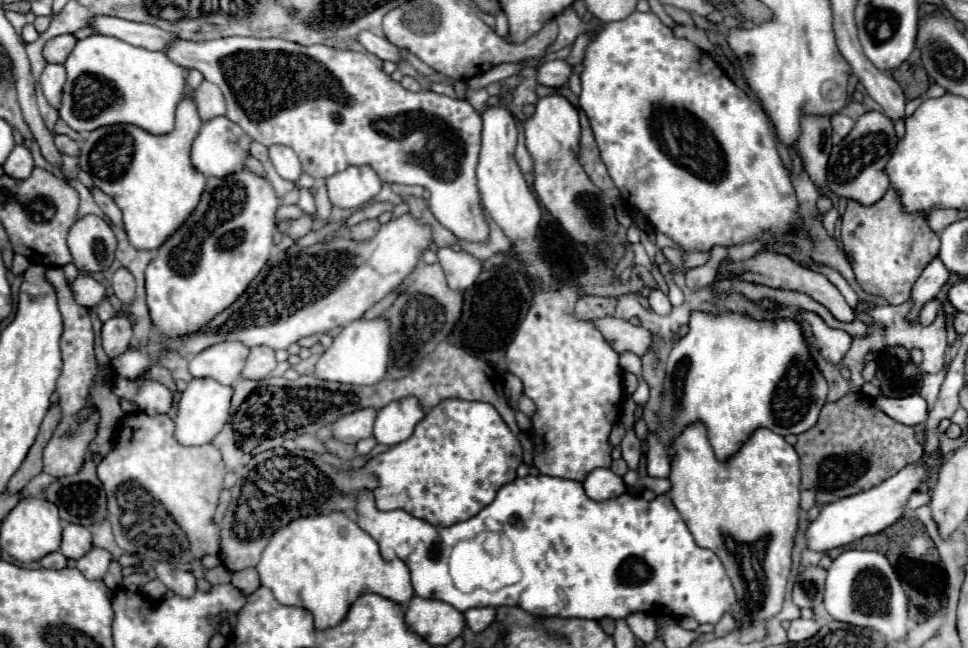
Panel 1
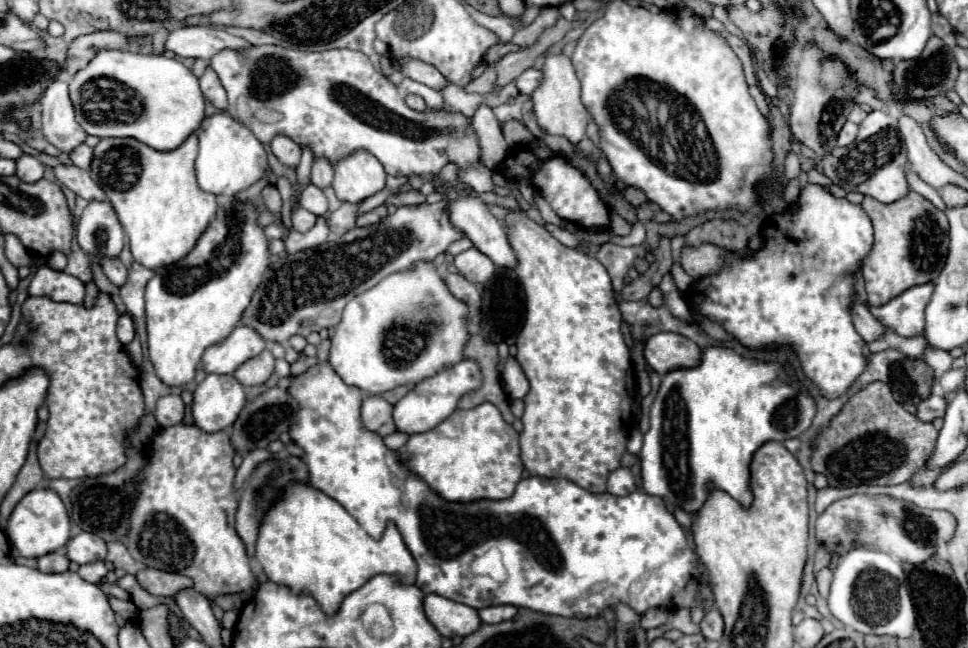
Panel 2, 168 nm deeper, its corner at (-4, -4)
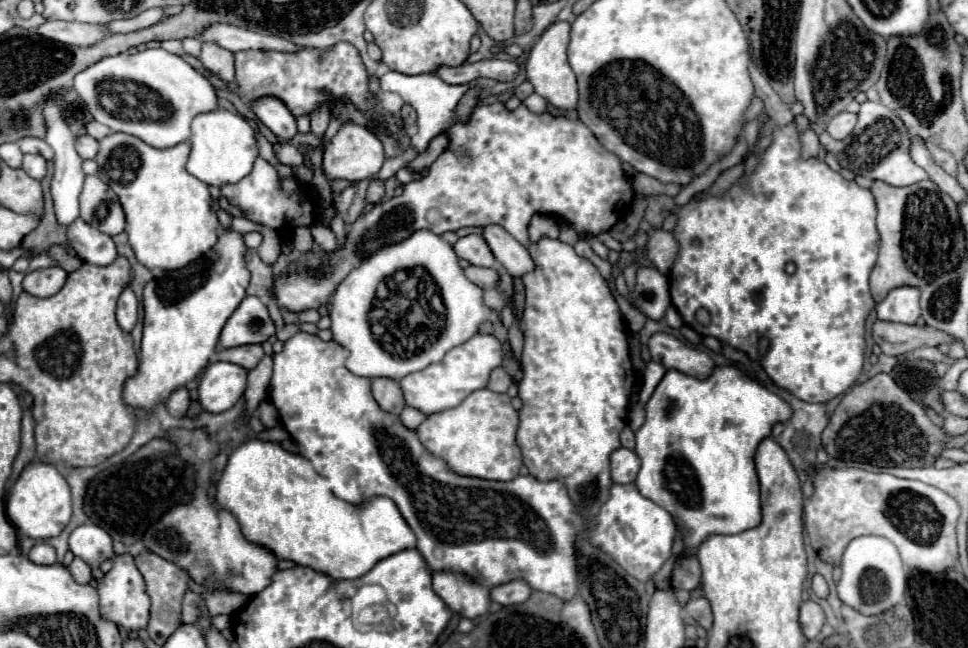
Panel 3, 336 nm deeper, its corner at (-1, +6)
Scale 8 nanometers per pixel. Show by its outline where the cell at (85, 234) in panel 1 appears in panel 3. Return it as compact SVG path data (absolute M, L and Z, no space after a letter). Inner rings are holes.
M95 175L85 179L85 187L79 197L81 219L105 235L119 235L125 229L125 213L117 195Z

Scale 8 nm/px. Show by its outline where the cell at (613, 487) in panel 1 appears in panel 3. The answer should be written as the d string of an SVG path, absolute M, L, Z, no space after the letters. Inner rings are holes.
M623 447L613 451L613 455L611 455L611 479L613 479L613 483L619 483L619 485L633 483L637 473L639 473L639 457L635 455L635 451L629 451Z

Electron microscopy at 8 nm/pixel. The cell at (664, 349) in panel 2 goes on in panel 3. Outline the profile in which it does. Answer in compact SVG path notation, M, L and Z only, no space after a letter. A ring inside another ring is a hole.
M653 333L649 339L649 351L655 363L661 363L665 369L683 371L691 377L707 377L715 367L705 351L671 333Z

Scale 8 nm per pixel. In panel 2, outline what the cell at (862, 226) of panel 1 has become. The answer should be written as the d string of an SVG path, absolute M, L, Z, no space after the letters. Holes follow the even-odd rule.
M914 191L890 205L866 197L862 207L872 219L876 237L872 253L862 265L868 303L880 307L914 285L934 283L948 257L948 221L944 211Z

